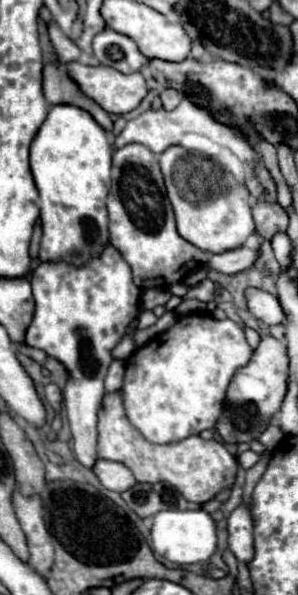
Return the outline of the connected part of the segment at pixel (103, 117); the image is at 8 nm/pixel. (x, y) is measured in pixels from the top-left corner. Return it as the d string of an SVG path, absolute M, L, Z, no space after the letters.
M48 63L44 67L44 95L50 105L72 103L72 105L86 109L98 121L98 125L102 125L108 133L112 131L112 117L104 109L100 109L96 101L92 101L90 97L82 93L76 81L68 77L68 71L62 63Z

